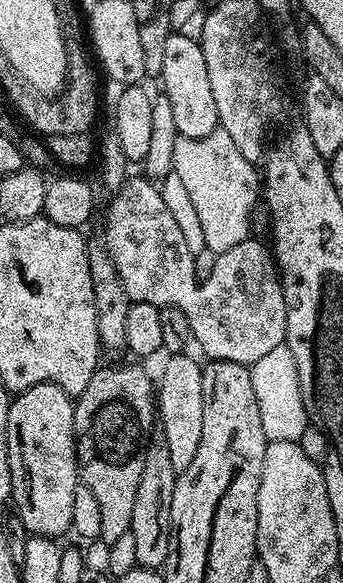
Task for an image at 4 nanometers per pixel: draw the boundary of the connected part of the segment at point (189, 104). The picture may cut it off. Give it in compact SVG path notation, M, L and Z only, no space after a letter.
M172 33L166 37L166 49L163 50L162 71L159 82L164 82L163 98L170 101L174 115L177 136L186 139L206 137L220 127L218 108L214 105L213 90L210 87L206 60L199 42L188 35Z

